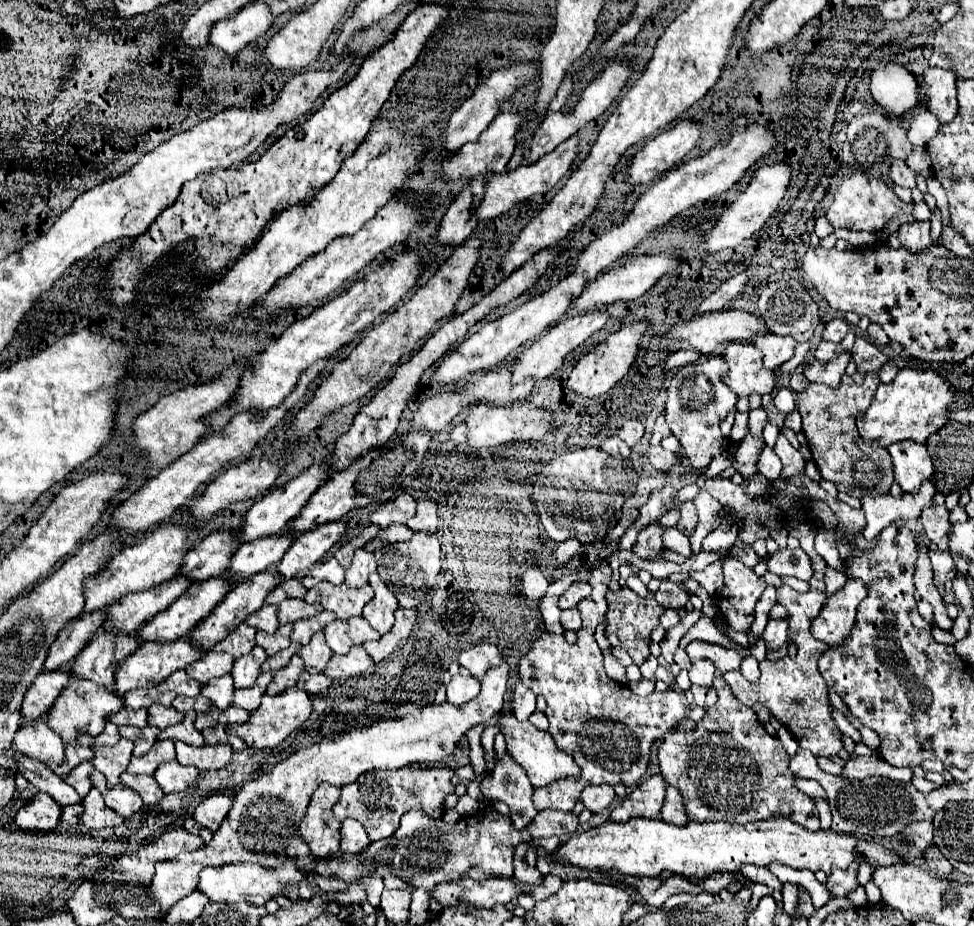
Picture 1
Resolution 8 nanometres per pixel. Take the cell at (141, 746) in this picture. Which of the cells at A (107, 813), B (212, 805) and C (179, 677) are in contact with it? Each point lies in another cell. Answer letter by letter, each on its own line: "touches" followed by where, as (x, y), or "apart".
A: apart
B: apart
C: apart

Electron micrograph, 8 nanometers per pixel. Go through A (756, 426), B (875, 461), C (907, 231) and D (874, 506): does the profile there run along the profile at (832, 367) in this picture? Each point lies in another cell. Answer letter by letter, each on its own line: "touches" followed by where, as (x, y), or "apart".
A: apart
B: touches (827, 384)
C: apart
D: apart

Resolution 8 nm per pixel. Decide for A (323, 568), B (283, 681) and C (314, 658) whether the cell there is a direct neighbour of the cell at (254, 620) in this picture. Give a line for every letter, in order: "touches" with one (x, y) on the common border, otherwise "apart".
A: apart
B: apart
C: apart

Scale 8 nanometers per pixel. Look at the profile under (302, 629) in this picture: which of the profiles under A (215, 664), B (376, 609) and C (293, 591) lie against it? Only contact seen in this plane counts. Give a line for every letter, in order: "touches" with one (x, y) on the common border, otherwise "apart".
A: apart
B: apart
C: apart

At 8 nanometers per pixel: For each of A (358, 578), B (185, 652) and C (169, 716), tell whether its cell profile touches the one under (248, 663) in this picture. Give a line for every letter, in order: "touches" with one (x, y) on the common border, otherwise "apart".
A: apart
B: apart
C: apart

